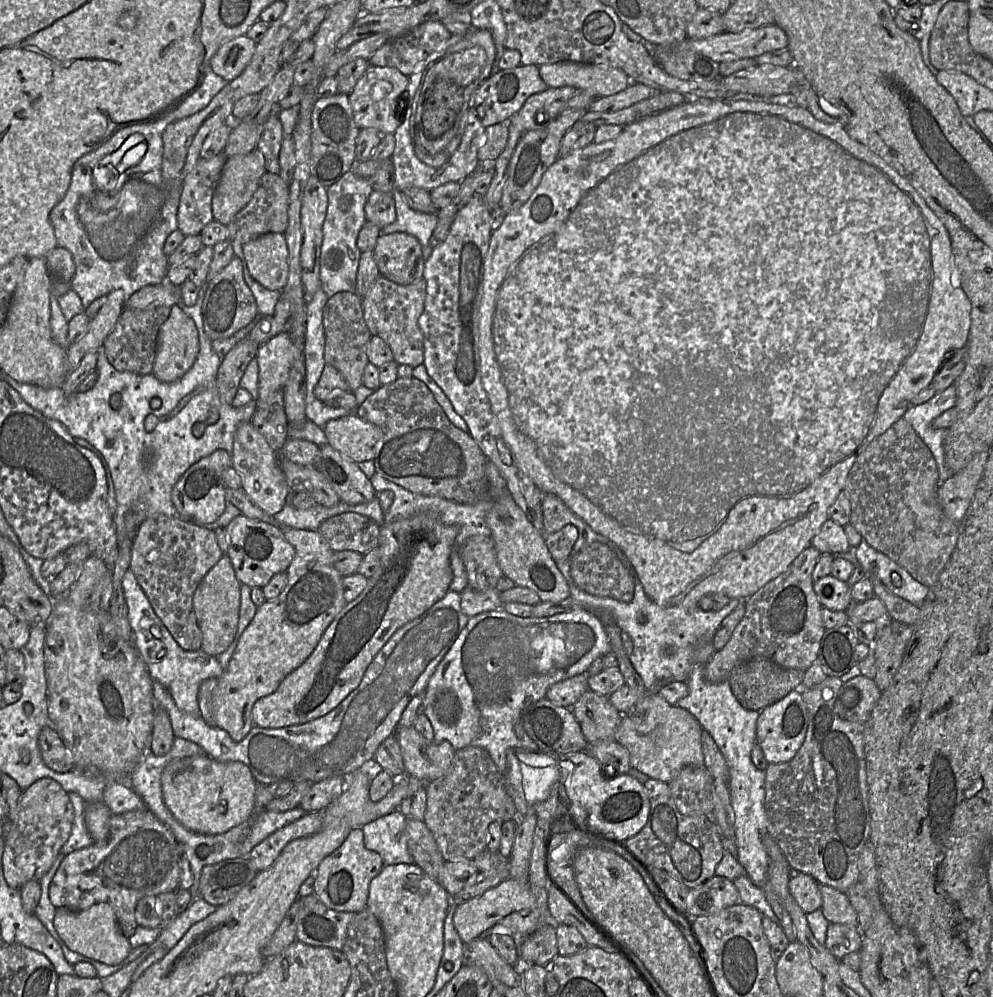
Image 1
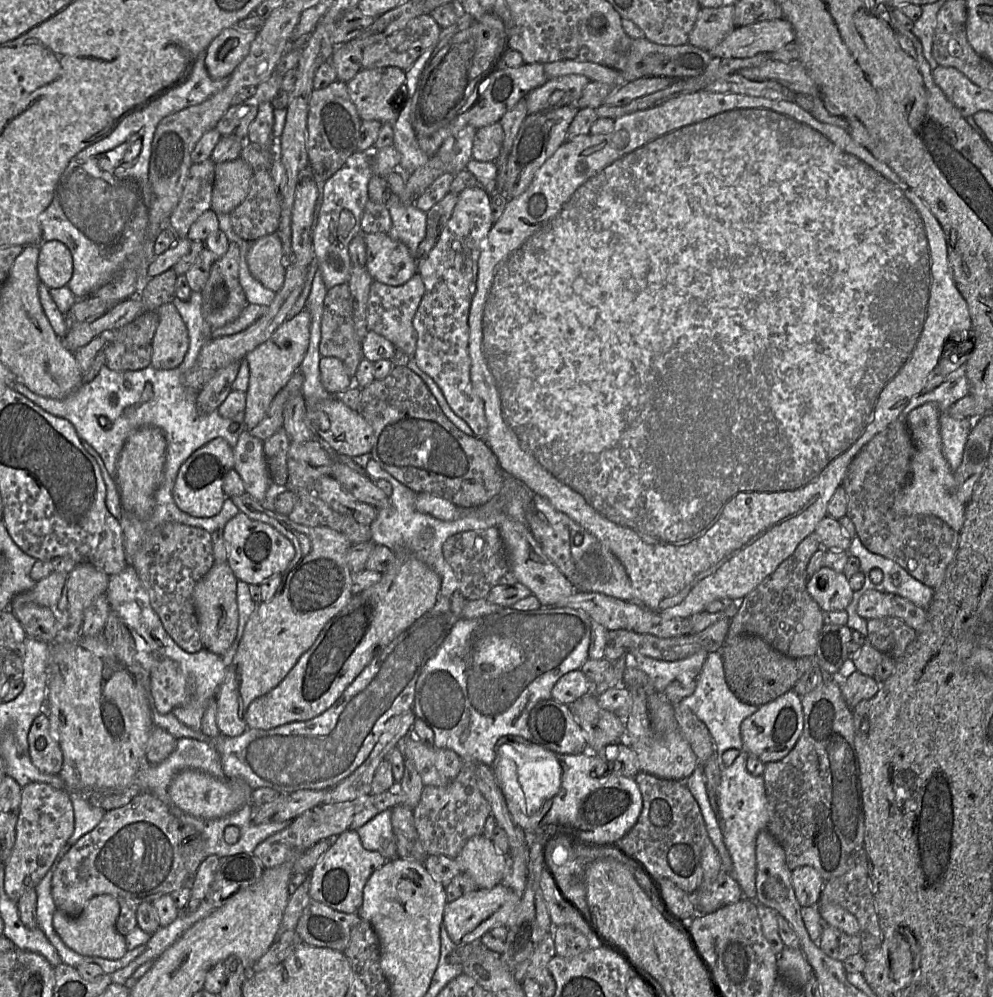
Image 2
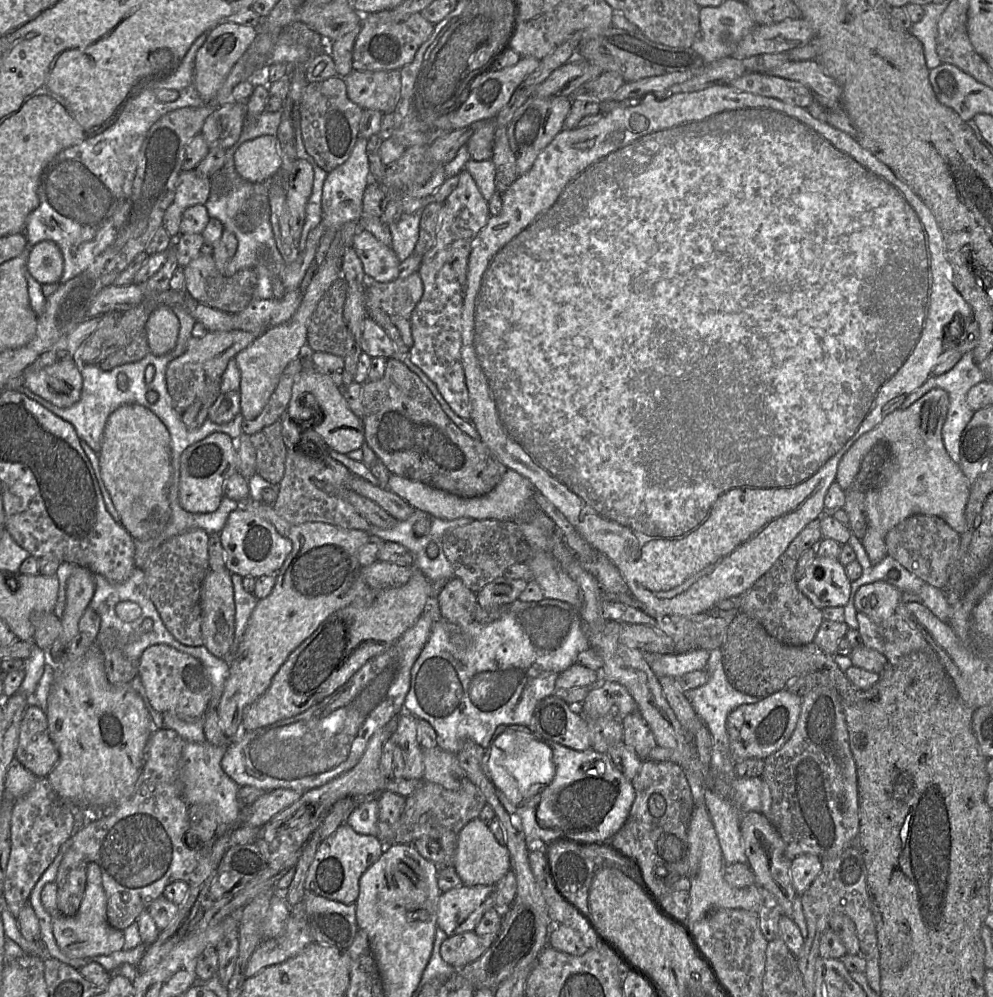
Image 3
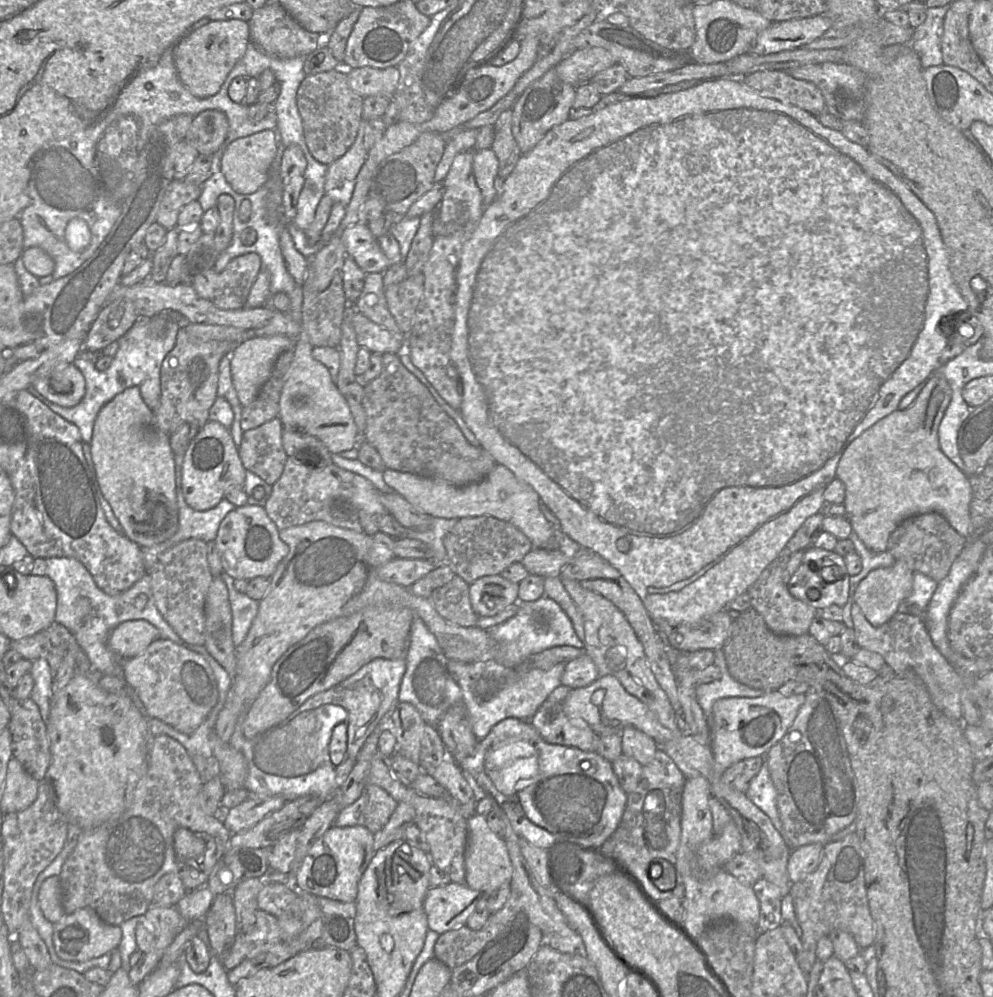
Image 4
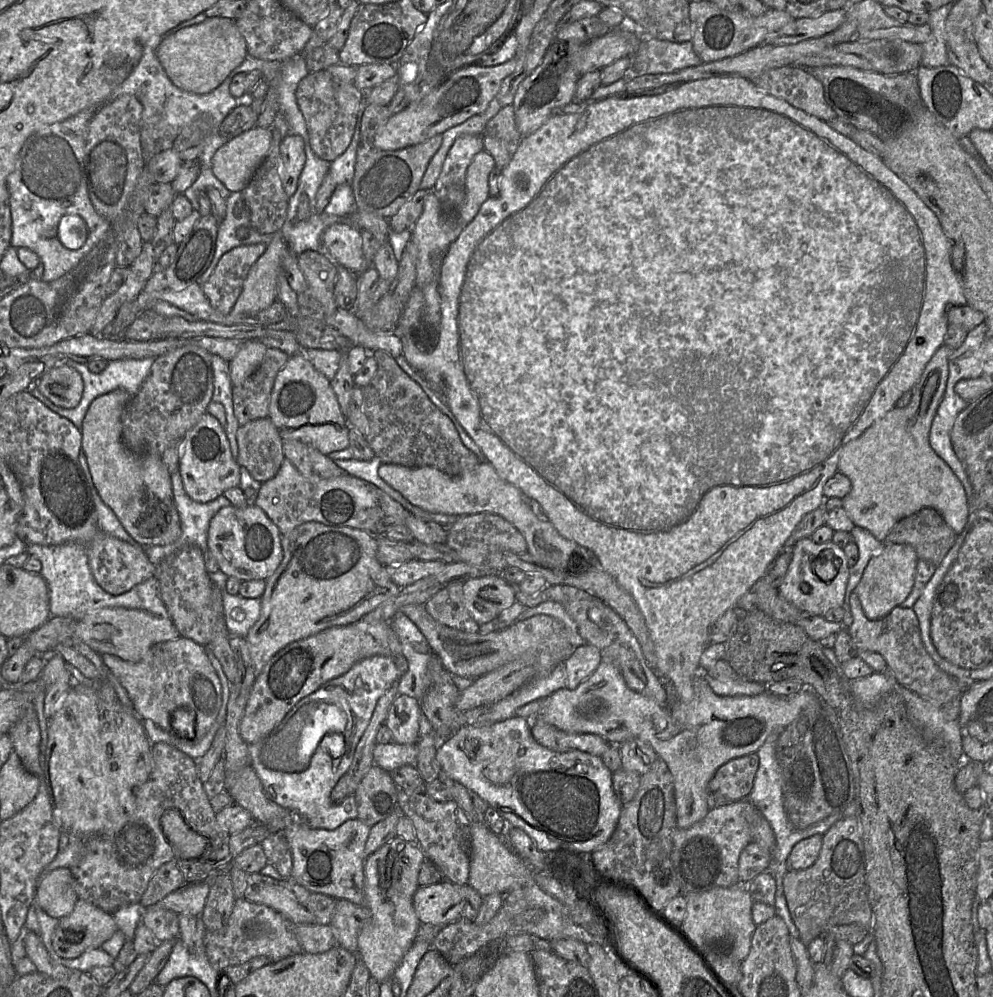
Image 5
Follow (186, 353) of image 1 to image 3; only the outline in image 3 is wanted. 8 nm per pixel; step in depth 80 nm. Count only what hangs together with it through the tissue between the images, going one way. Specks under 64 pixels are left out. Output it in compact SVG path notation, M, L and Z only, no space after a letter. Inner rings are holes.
M158 306L148 319L144 332L150 352L154 355L167 355L176 347L180 322L173 309Z

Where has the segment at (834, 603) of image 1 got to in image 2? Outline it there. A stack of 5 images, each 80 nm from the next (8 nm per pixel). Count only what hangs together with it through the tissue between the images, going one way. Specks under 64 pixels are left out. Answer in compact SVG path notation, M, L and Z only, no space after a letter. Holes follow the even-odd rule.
M826 566L808 579L806 588L823 612L845 610L853 596L853 590L844 573Z

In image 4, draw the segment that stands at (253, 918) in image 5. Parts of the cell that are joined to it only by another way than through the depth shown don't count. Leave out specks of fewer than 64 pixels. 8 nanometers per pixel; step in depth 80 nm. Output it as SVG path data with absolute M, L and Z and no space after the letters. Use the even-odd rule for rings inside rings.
M259 910L256 923L250 932L237 932L234 942L221 958L223 967L231 970L243 961L266 952L282 941L278 918L266 911Z

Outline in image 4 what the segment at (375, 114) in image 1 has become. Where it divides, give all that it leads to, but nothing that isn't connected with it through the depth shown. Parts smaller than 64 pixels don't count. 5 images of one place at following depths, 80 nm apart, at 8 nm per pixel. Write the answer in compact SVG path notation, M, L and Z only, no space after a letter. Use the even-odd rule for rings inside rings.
M397 66L381 69L361 67L346 70L350 88L363 98L374 95L392 97L400 77Z

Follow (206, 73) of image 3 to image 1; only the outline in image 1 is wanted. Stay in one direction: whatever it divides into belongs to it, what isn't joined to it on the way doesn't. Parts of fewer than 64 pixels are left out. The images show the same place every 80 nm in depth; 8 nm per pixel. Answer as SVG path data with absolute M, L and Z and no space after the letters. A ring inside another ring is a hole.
M247 35L223 44L210 60L213 72L230 82L237 78L251 61L256 43Z

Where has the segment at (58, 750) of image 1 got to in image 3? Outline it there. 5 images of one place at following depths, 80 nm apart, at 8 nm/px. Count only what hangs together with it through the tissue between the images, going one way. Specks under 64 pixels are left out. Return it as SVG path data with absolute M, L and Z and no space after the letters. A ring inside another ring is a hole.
M28 705L23 714L15 759L37 779L47 778L58 762L58 751L48 735L46 714L37 705Z

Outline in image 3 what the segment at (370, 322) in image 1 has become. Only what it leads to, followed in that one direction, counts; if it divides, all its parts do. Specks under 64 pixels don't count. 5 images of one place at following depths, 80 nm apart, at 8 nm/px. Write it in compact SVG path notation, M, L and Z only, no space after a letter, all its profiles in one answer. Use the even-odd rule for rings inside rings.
M419 272L412 273L406 278L398 278L391 282L367 282L365 289L365 304L370 307L378 305L390 318L392 323L397 327L405 345L410 348L413 345L413 335L411 327L411 315L421 300L424 292L424 284Z

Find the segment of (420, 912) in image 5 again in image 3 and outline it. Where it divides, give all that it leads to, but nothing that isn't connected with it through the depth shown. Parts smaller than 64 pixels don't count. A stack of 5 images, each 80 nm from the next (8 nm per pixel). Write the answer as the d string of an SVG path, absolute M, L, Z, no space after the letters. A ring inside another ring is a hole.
M462 885L443 892L438 902L437 927L448 936L455 935L457 927L493 893L494 886L485 885Z

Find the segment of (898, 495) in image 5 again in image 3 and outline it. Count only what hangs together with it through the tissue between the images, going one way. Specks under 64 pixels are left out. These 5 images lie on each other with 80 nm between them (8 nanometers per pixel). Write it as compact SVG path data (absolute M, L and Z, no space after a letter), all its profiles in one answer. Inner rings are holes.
M934 388L924 394L907 409L897 409L889 414L876 428L861 435L841 458L836 481L845 491L854 481L865 455L878 443L888 447L889 456L876 478L874 487L868 491L865 500L867 531L861 542L872 563L880 562L887 555L885 537L887 533L906 518L917 515L932 515L942 518L958 534L966 530L966 505L972 485L964 475L959 464L955 463L946 451L942 438L942 427L947 418L949 395L942 388Z

